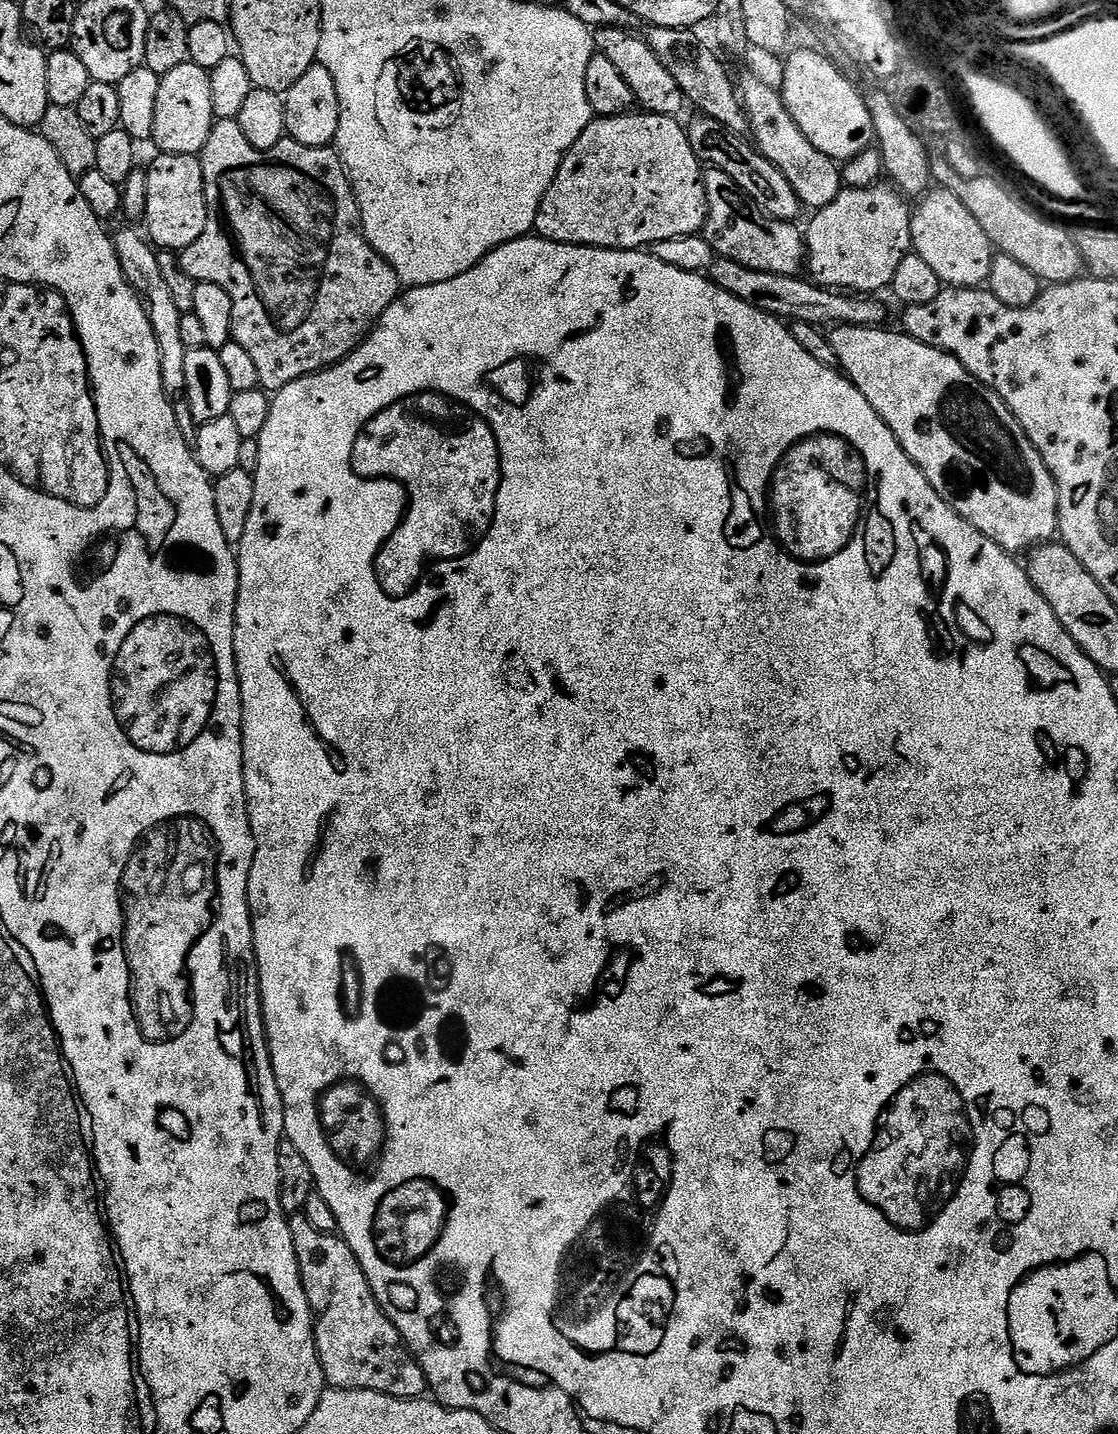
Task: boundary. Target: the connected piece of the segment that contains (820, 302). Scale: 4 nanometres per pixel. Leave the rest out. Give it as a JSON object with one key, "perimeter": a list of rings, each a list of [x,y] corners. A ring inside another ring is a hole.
{"perimeter":[[[716,259],[710,269],[710,279],[722,290],[726,290],[726,294],[734,294],[734,298],[775,316],[781,322],[808,323],[821,330],[831,329],[837,324],[874,328],[883,325],[888,316],[887,310],[876,301],[879,299],[821,288],[812,283],[811,279],[800,280],[799,275],[770,274],[747,268],[733,260]]]}

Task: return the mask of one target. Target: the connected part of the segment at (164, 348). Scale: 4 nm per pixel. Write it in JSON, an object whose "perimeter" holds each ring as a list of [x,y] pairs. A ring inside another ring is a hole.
{"perimeter":[[[124,228],[115,233],[114,243],[118,262],[122,266],[122,274],[130,282],[130,286],[137,296],[144,301],[144,309],[150,318],[150,326],[154,330],[154,338],[158,338],[158,354],[162,366],[162,386],[172,403],[174,418],[178,418],[178,430],[182,430],[182,438],[189,442],[195,441],[198,427],[194,414],[190,414],[190,402],[186,391],[186,354],[188,348],[182,346],[182,337],[179,324],[182,323],[182,313],[178,306],[174,306],[174,297],[162,279],[162,269],[158,266],[157,249],[143,235],[140,236],[132,228]],[[141,236],[141,237],[140,237]]]}

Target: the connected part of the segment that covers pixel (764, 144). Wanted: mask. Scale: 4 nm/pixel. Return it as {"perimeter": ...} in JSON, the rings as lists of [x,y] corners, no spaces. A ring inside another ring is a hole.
{"perimeter":[[[746,74],[738,80],[738,91],[748,116],[750,136],[755,147],[782,172],[801,205],[808,210],[830,206],[830,202],[838,198],[842,187],[842,172],[837,161],[822,154],[822,150],[818,150],[812,145],[810,138],[806,138],[802,130],[798,130],[794,118],[790,118],[790,114],[784,109],[783,95],[777,89],[775,92],[766,81]]]}

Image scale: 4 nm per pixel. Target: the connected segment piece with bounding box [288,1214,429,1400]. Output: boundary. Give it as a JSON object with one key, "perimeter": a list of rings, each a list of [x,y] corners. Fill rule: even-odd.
{"perimeter":[[[303,1214],[289,1219],[290,1234],[294,1238],[294,1250],[300,1267],[302,1286],[306,1290],[308,1304],[312,1308],[316,1329],[316,1349],[320,1355],[320,1365],[324,1371],[324,1382],[329,1388],[346,1390],[374,1390],[403,1400],[419,1400],[429,1391],[428,1379],[424,1376],[420,1364],[413,1358],[411,1350],[404,1345],[402,1334],[390,1322],[382,1306],[370,1290],[370,1282],[354,1258],[354,1250],[339,1235],[322,1234],[310,1226]]]}

